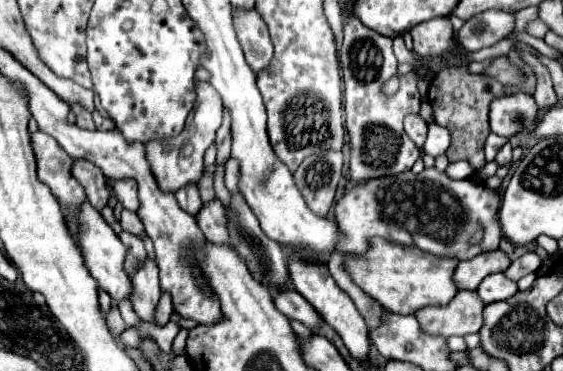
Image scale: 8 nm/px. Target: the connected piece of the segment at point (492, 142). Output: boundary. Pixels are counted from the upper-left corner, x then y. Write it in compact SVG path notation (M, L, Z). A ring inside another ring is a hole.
M490 133L490 135L488 135L488 139L486 139L486 147L484 147L484 151L486 151L486 161L494 161L496 151L498 151L504 143L508 143L508 139L506 139L506 137L500 137L500 135Z

